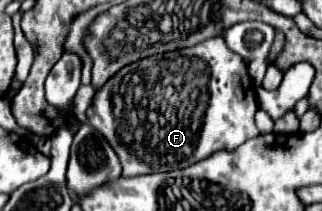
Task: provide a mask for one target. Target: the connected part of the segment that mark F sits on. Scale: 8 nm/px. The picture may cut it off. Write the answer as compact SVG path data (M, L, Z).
M220 35L210 37L194 47L166 51L122 67L118 75L112 75L106 85L94 93L92 103L86 109L86 123L102 133L110 147L114 147L122 163L122 177L184 169L220 149L234 151L246 139L260 135L254 125L258 107L256 91L254 87L246 87L242 79L250 79L246 61L240 55L234 55Z

